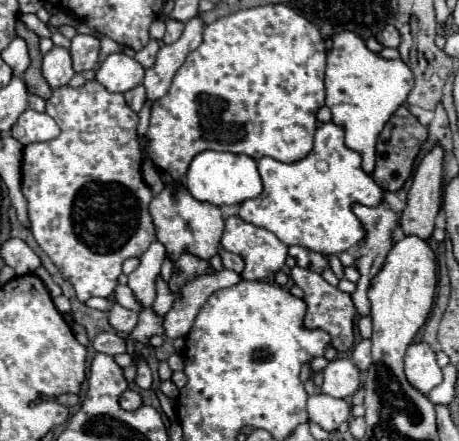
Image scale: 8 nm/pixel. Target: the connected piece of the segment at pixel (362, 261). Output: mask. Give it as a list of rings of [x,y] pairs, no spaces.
[[[382,199],[382,201],[380,201],[378,205],[374,205],[374,207],[366,207],[366,205],[354,203],[354,205],[352,205],[352,211],[354,211],[354,215],[362,221],[362,225],[364,225],[364,229],[366,229],[366,235],[364,235],[364,239],[362,239],[362,243],[360,243],[358,247],[354,247],[352,251],[340,253],[340,261],[342,261],[342,267],[354,267],[354,269],[358,269],[360,279],[358,279],[358,283],[356,283],[356,291],[352,293],[352,301],[354,301],[354,305],[356,305],[358,315],[368,315],[368,313],[370,313],[370,301],[368,301],[368,297],[366,297],[366,291],[368,291],[368,285],[370,285],[372,277],[380,271],[380,267],[382,267],[386,255],[390,253],[390,249],[392,249],[392,245],[394,245],[394,231],[396,231],[396,227],[398,227],[398,213],[390,209],[390,205],[388,205],[386,199]]]

